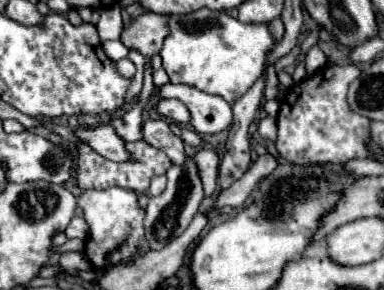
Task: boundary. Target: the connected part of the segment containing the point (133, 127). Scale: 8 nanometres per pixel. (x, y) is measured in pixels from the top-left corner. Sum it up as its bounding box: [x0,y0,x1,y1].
[111,58,155,142]

